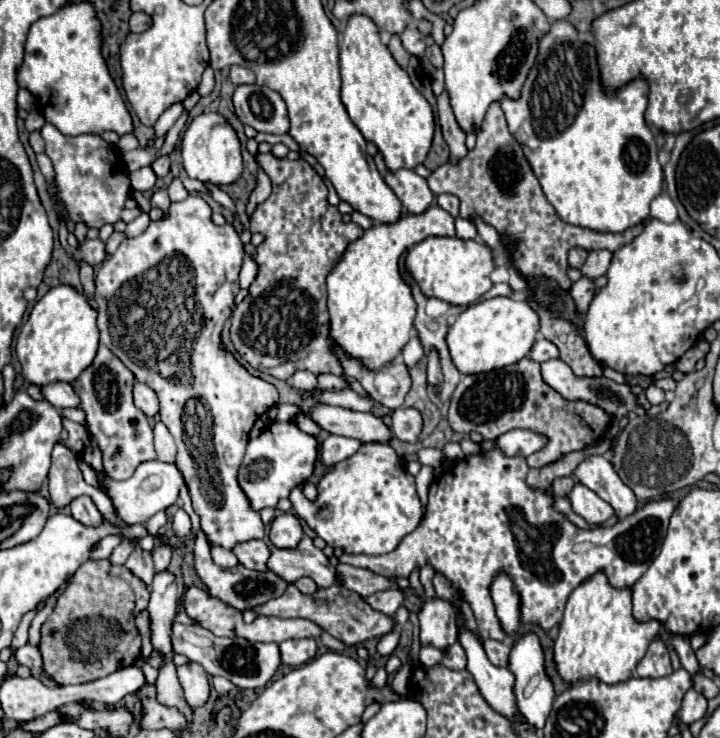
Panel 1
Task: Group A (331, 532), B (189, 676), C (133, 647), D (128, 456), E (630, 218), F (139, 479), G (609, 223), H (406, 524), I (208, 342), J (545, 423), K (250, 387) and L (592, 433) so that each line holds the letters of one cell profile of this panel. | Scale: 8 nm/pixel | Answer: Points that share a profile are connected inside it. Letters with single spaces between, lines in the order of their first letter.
A H
B
C
D
E G
F
I K
J L

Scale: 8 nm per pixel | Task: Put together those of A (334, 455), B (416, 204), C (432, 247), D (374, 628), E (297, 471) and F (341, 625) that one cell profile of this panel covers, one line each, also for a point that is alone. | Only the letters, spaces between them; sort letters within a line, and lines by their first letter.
A
B
C
D F
E

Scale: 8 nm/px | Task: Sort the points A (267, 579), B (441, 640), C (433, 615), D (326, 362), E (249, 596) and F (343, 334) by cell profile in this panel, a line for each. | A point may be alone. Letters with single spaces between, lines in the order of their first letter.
A E
B C
D
F

